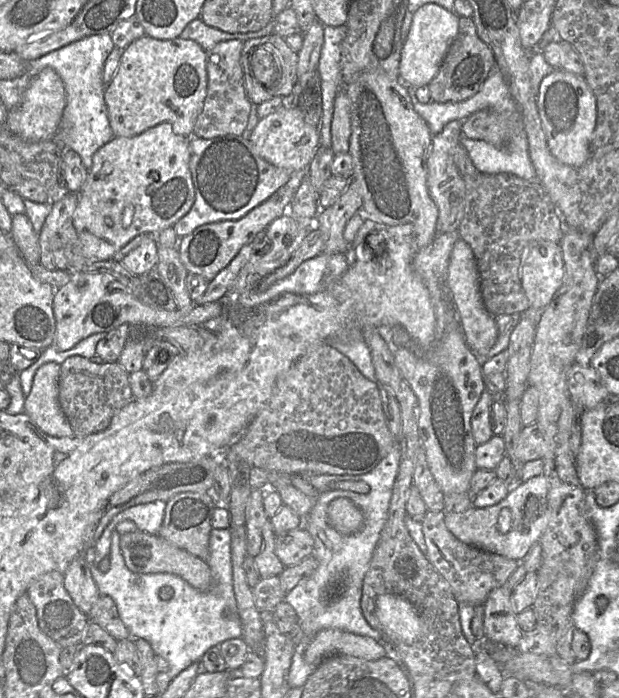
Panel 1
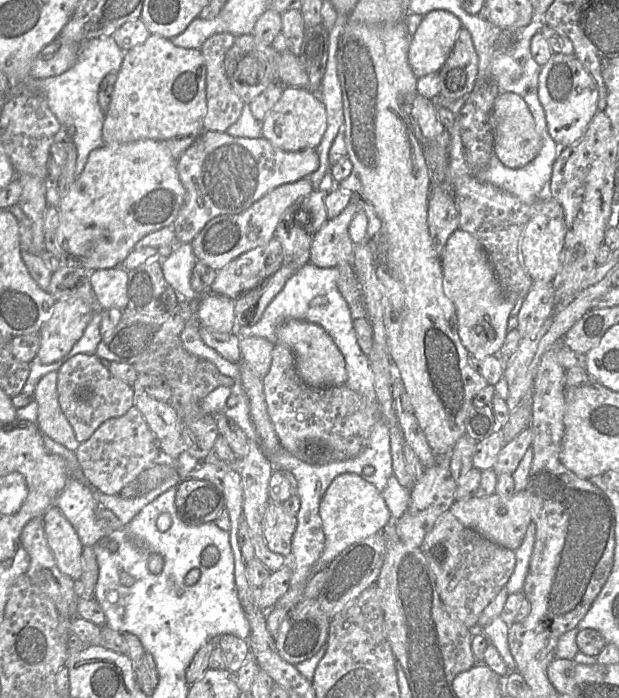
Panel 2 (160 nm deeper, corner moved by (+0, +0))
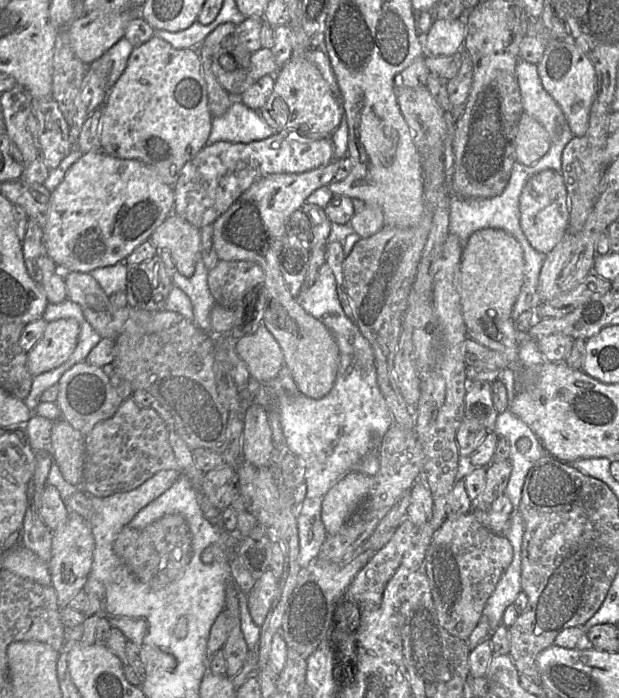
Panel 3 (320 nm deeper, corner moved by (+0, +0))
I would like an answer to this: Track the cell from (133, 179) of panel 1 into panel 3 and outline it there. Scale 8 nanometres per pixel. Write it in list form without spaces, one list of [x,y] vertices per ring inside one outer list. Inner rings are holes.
[[[102,150],[82,154],[51,192],[43,239],[48,256],[70,272],[89,273],[126,257],[173,212],[174,188],[136,159],[121,159]]]

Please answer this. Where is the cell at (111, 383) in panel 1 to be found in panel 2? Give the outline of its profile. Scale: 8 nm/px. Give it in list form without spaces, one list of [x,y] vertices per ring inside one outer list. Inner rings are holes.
[[[95,353],[74,355],[61,365],[57,373],[58,401],[80,444],[105,421],[125,415],[135,405],[133,387],[114,377]]]

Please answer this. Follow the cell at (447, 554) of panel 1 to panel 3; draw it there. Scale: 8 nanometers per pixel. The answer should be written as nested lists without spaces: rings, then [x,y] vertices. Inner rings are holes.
[[[471,512],[447,517],[434,534],[426,551],[424,569],[430,581],[430,589],[441,625],[452,635],[468,640],[483,615],[486,601],[499,579],[510,565],[513,547],[504,535],[498,535],[483,526]]]

